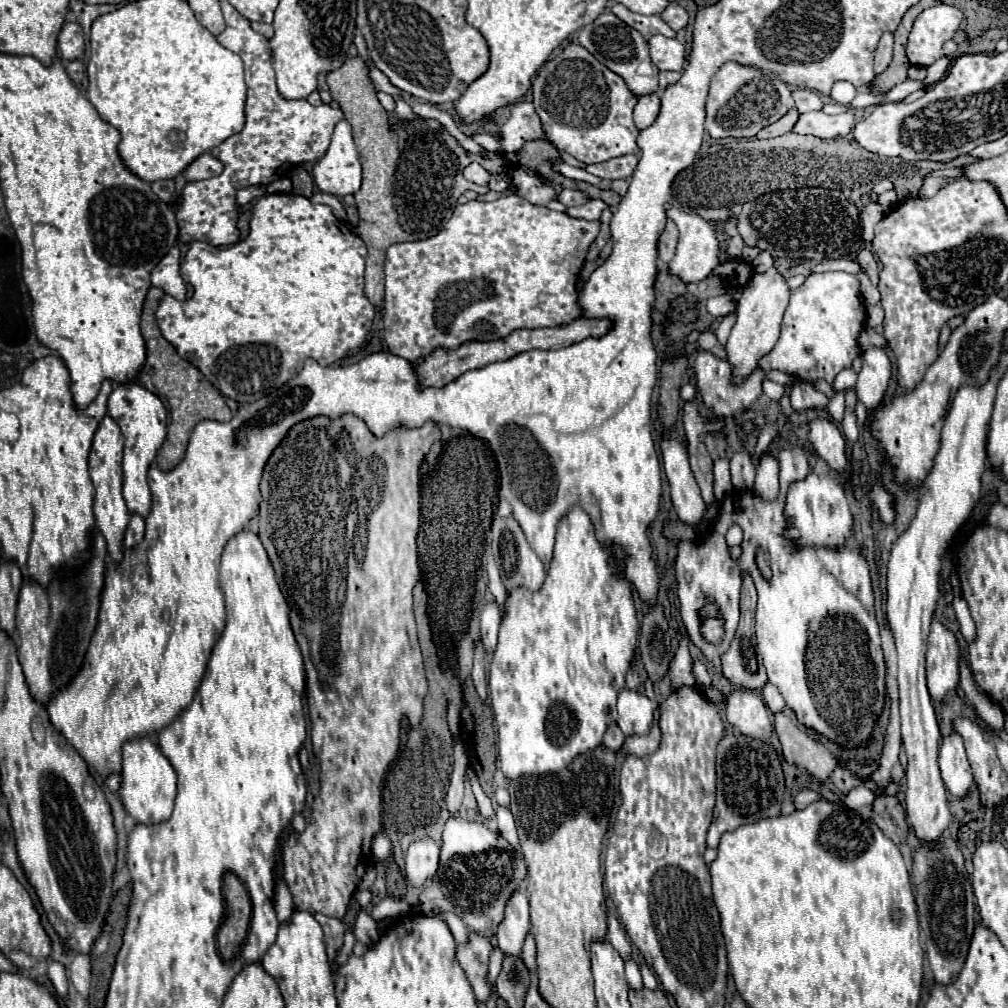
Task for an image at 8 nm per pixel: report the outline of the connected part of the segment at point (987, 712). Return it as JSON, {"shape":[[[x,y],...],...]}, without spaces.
{"shape":[[[960,658],[960,660],[962,660],[962,662],[960,662],[960,688],[964,690],[966,698],[976,706],[978,716],[980,716],[986,724],[990,724],[990,728],[992,728],[994,732],[1002,732],[1002,728],[1004,728],[1004,714],[1002,714],[1000,706],[994,704],[986,694],[978,692],[976,684],[974,684],[974,678],[972,678],[972,672],[970,672],[968,664],[966,664],[966,660],[964,660],[964,658]]]}

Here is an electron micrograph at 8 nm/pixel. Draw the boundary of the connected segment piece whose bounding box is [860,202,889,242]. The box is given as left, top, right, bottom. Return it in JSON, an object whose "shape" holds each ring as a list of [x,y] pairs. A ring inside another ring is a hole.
{"shape":[[[870,202],[860,213],[860,223],[862,219],[862,238],[865,242],[872,242],[875,234],[876,224],[889,213],[889,209],[878,204],[878,202]]]}

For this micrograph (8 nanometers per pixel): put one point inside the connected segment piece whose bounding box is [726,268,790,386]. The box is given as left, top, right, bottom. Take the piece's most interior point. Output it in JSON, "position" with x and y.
{"position":[759,314]}

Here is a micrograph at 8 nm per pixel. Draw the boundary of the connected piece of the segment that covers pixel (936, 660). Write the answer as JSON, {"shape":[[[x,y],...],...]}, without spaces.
{"shape":[[[934,618],[926,652],[926,678],[932,700],[944,700],[958,686],[958,658],[960,648],[954,634]]]}

